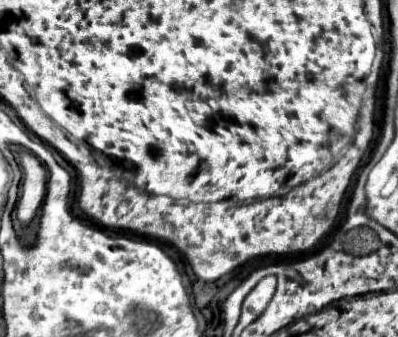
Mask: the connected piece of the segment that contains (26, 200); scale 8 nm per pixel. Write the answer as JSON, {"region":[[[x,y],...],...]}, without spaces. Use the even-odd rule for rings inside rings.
{"region":[[[21,153],[21,165],[25,171],[25,179],[23,193],[17,203],[17,217],[21,223],[29,223],[45,195],[45,169],[31,153]]]}

